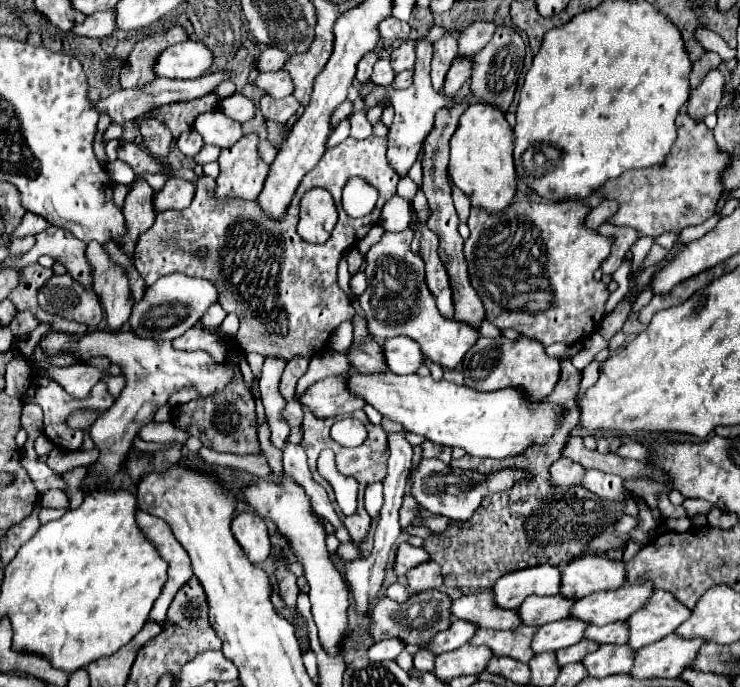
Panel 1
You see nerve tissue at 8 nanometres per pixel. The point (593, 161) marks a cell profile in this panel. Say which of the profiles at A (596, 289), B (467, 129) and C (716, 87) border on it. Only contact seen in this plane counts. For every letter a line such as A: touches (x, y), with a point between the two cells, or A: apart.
A: touches (550, 201)
B: touches (512, 157)
C: touches (688, 98)

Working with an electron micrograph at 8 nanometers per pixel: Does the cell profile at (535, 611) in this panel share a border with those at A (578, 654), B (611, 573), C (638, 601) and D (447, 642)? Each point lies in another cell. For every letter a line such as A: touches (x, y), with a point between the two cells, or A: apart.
A: apart
B: touches (567, 596)
C: touches (572, 607)
D: apart

